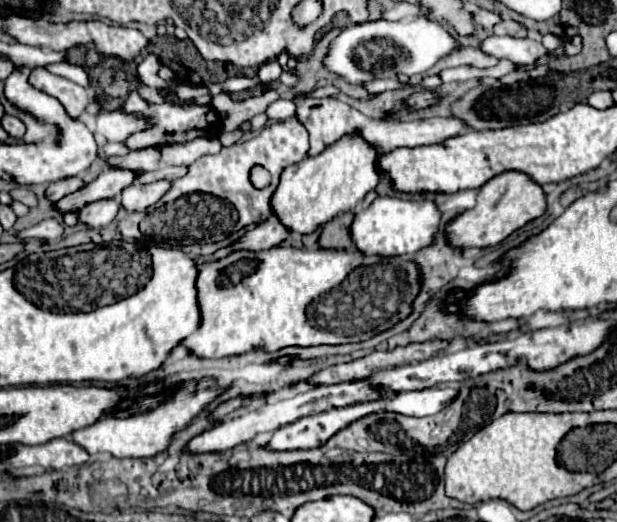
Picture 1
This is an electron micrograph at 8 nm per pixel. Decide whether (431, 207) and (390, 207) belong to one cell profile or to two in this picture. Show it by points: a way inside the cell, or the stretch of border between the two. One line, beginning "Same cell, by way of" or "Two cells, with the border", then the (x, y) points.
Same cell, by way of (405, 219)

